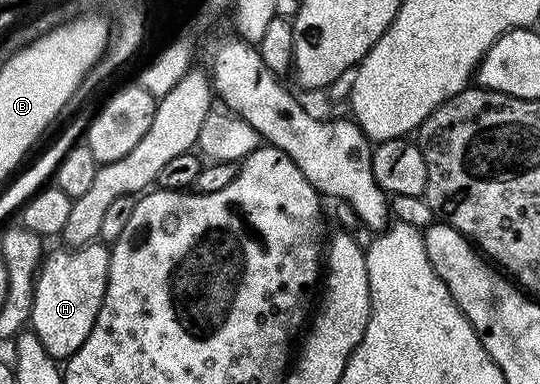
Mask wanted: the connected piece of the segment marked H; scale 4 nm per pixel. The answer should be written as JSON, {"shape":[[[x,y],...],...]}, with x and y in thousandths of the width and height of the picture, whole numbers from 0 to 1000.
{"shape":[[[187,630],[163,633],[156,643],[122,646],[96,659],[91,656],[76,682],[69,706],[63,802],[63,865],[76,883],[85,914],[102,938],[115,940],[135,924],[150,904],[154,888],[165,875],[180,831],[181,805],[193,781],[194,742],[200,737],[202,646]]]}

